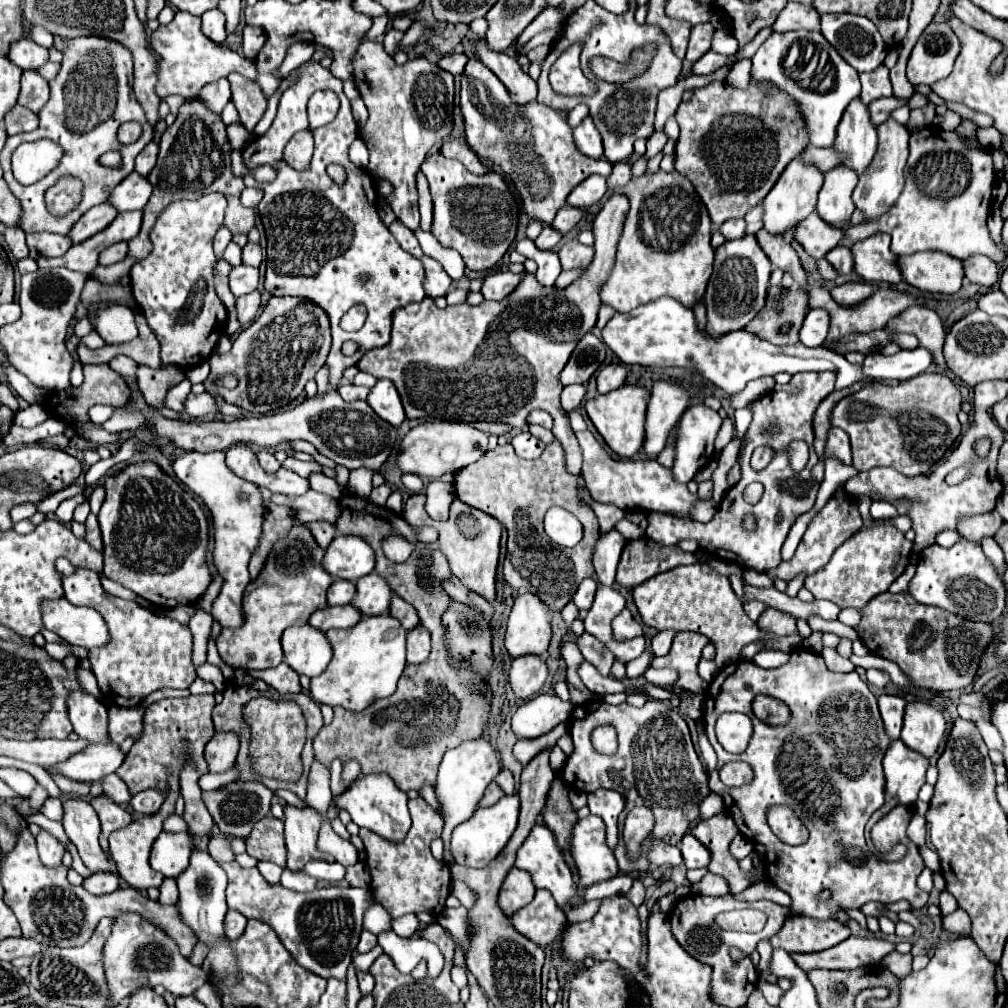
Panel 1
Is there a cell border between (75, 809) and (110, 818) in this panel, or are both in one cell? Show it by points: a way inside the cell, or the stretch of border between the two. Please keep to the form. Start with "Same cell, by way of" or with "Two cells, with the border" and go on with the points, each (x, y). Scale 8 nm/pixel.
Two cells, with the border (89, 800), (100, 820), (101, 833), (99, 842), (101, 848), (110, 857)

